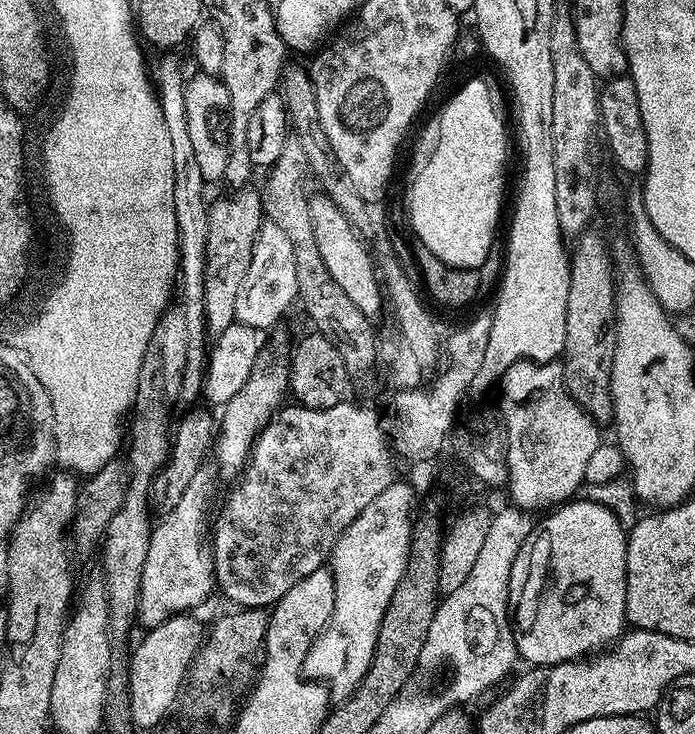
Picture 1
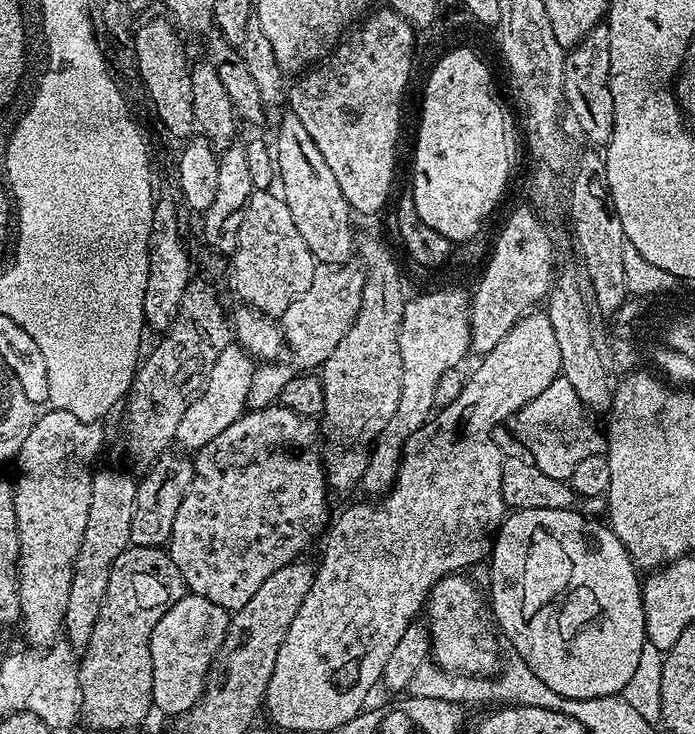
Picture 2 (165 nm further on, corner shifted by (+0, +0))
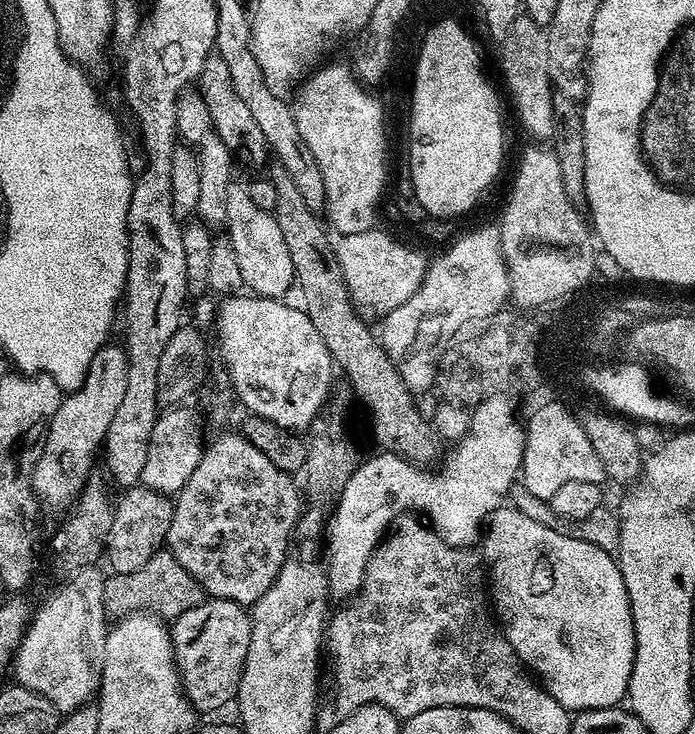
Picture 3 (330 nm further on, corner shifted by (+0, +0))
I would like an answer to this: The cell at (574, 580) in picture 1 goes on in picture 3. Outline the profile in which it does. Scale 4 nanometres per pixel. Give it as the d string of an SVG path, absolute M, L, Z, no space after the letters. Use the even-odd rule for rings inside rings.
M501 506L492 513L482 536L482 560L486 565L486 576L490 581L490 596L494 601L494 612L504 630L504 637L514 646L516 656L523 662L525 668L532 673L545 690L556 701L567 708L569 713L585 712L591 708L615 708L627 697L628 683L632 673L632 663L636 653L636 635L630 610L630 598L626 594L626 582L620 573L617 557L611 552L594 546L594 542L586 542L582 536L570 536L566 532L550 530L550 526L542 526L534 518L528 518L518 509L511 506Z

